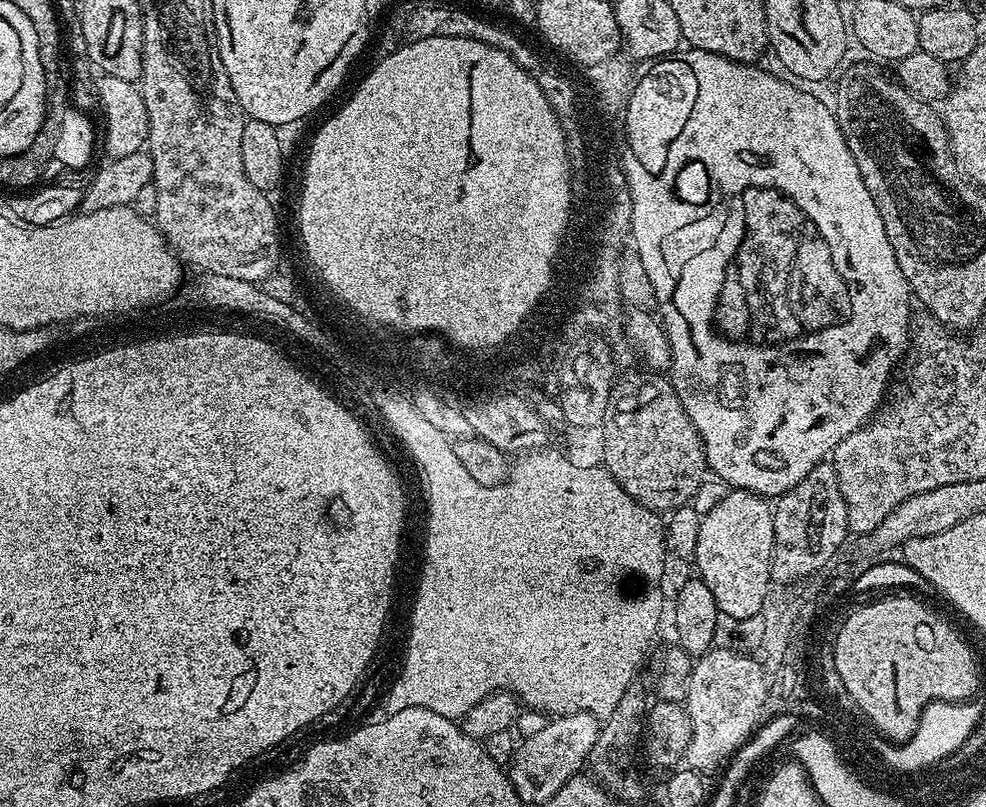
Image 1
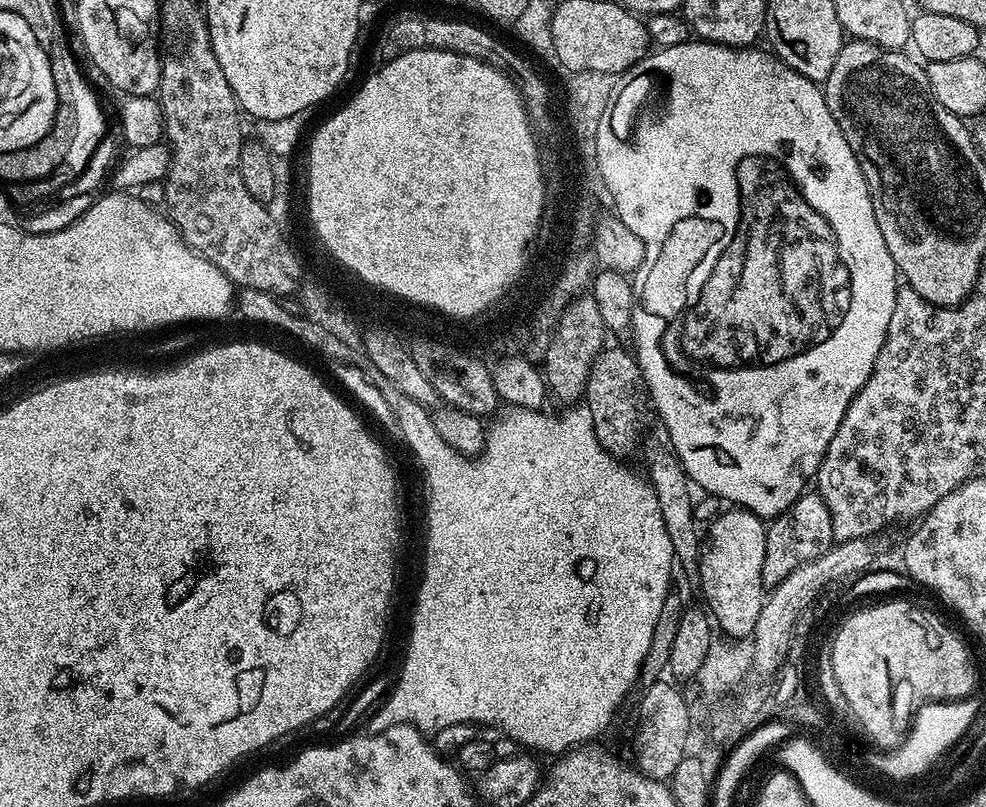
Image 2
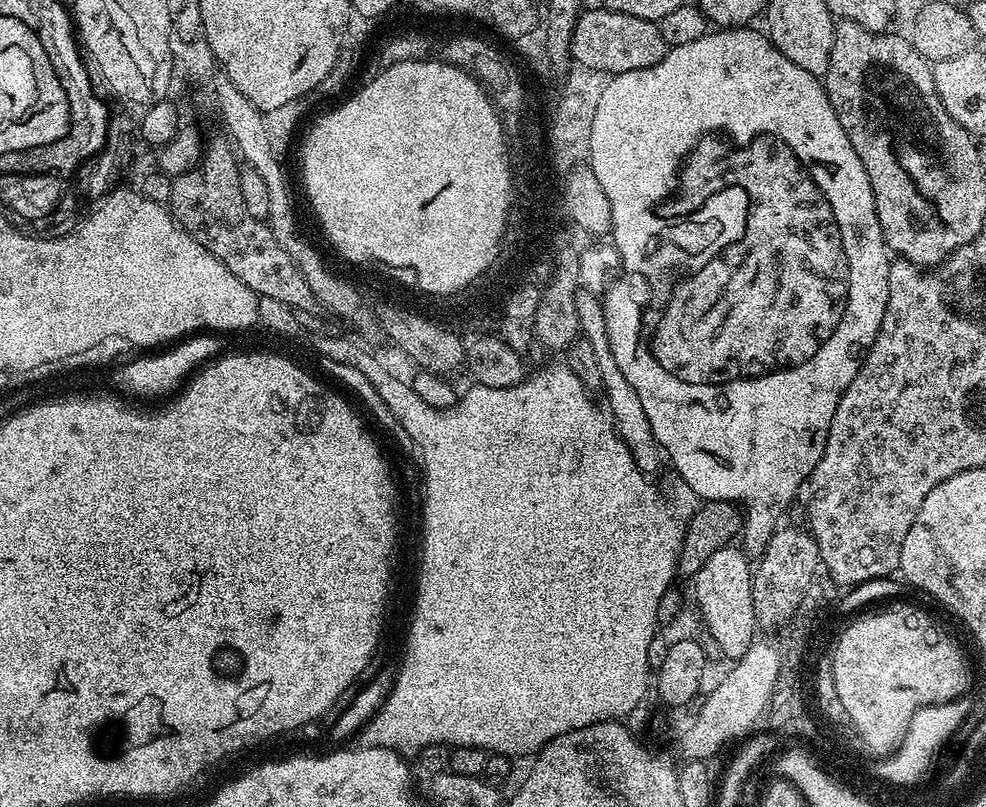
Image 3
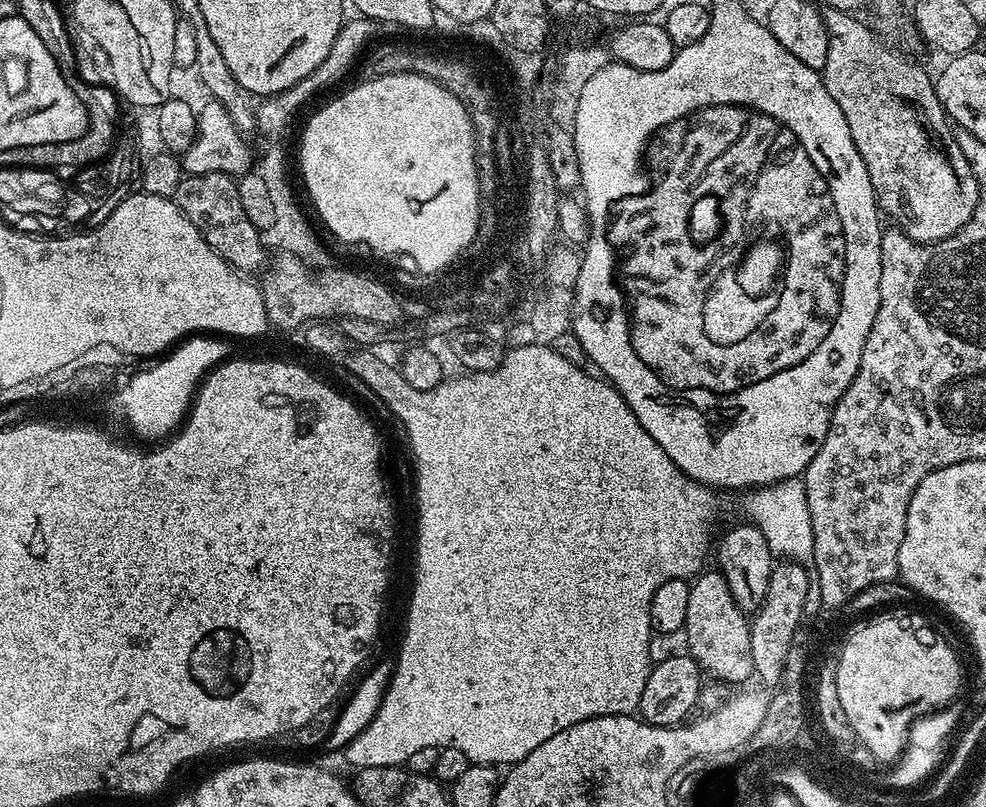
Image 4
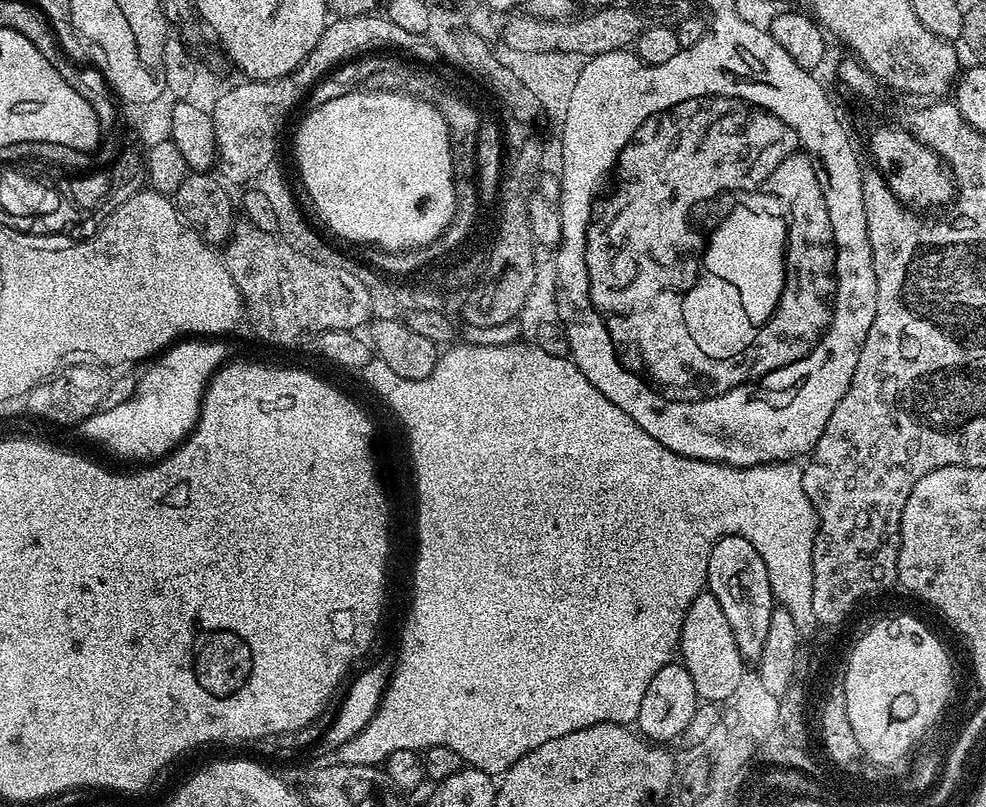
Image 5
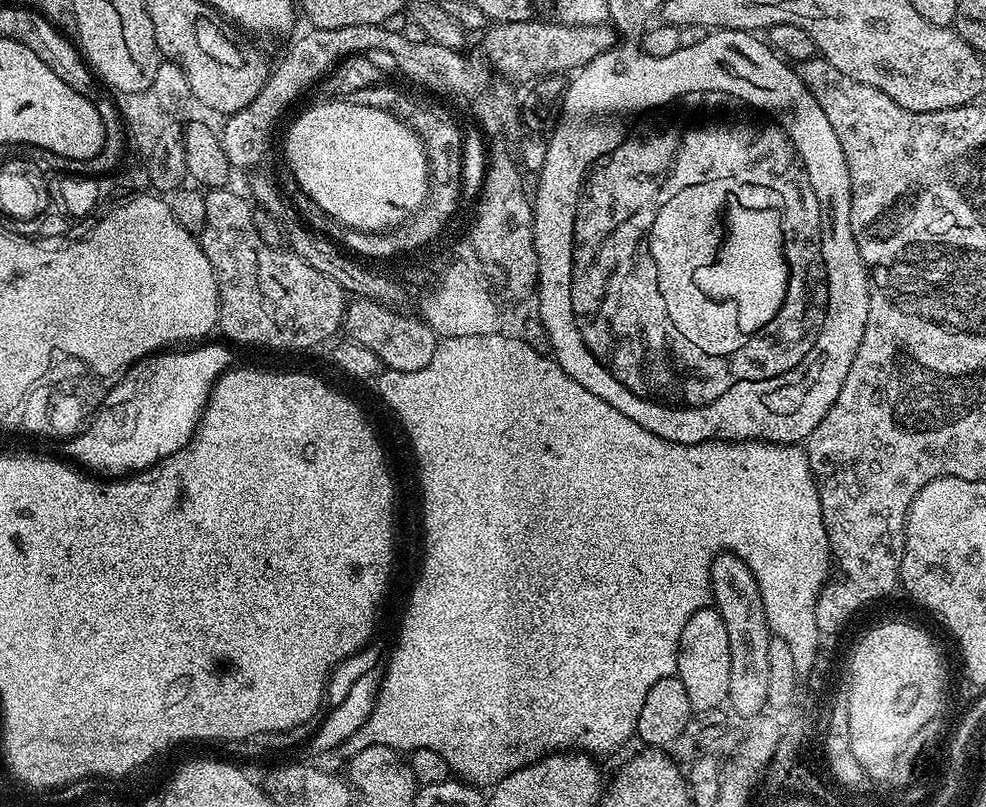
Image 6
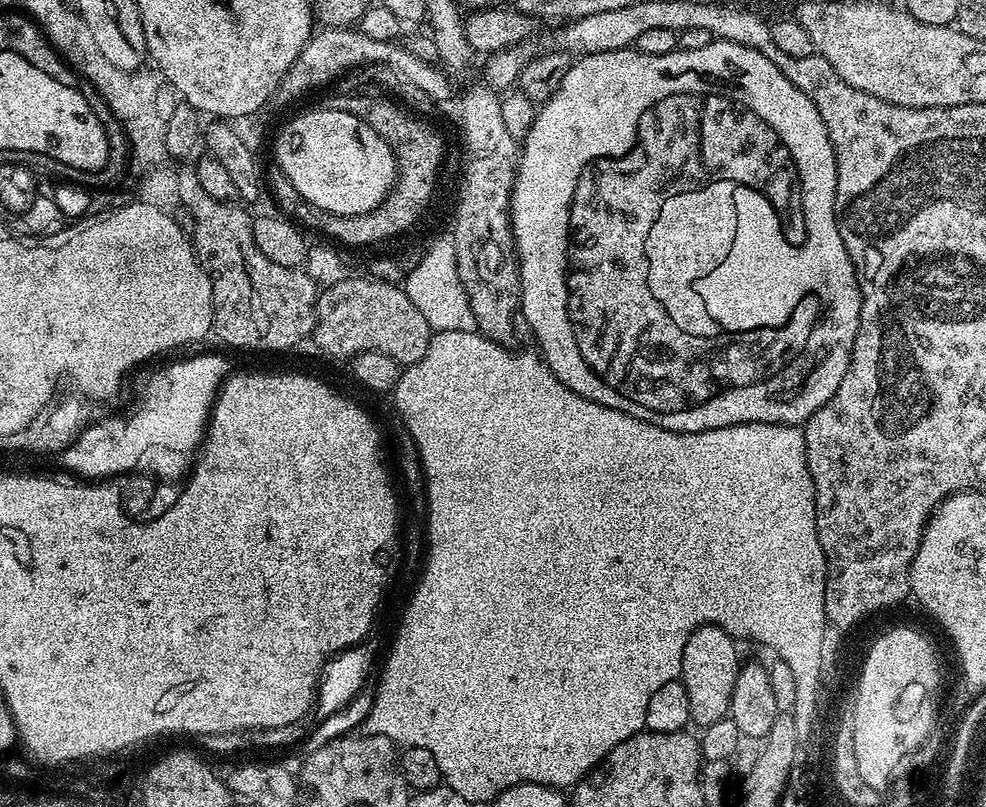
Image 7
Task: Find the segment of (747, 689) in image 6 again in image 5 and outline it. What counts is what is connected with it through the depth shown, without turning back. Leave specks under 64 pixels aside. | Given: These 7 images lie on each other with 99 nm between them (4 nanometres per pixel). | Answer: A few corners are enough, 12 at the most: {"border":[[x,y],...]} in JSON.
{"border":[[746,538],[708,555],[706,588],[738,654],[759,660],[773,610],[770,574]]}

